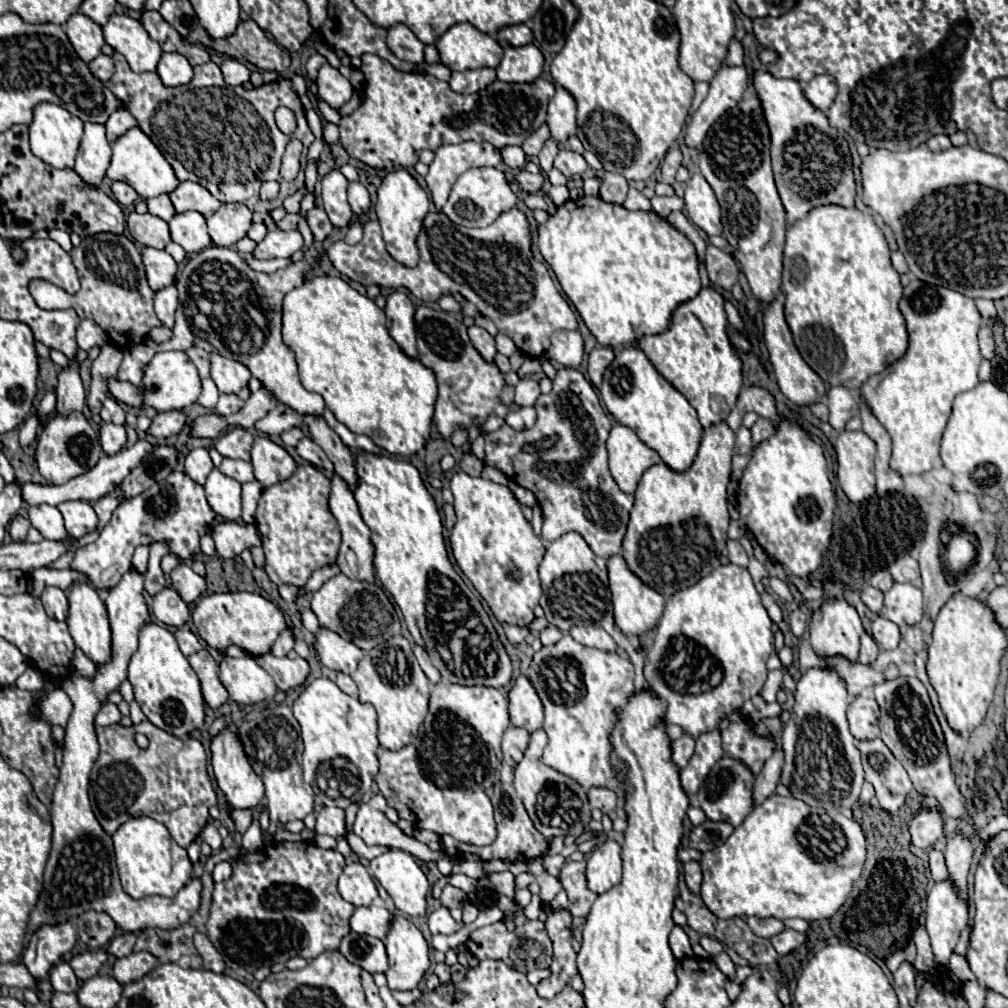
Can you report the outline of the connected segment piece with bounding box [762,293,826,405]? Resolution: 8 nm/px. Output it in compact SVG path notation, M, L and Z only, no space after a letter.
M778 293L776 299L770 301L762 309L762 323L764 323L764 341L766 341L766 347L768 347L768 353L770 353L770 361L772 361L780 391L796 405L808 405L808 403L822 401L822 397L826 393L824 381L800 357L800 353L798 353L798 349L792 341L792 333L788 329L788 323L784 319L784 293Z

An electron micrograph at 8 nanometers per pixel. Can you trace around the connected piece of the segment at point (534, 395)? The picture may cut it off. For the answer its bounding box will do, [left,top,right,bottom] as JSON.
[516,377,540,405]

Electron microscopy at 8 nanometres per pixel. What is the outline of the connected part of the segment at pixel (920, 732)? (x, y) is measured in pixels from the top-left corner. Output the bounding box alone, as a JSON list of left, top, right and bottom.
[874,677,966,819]

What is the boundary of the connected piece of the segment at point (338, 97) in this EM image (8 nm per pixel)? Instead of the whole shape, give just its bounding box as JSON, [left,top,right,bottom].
[316,61,352,109]

